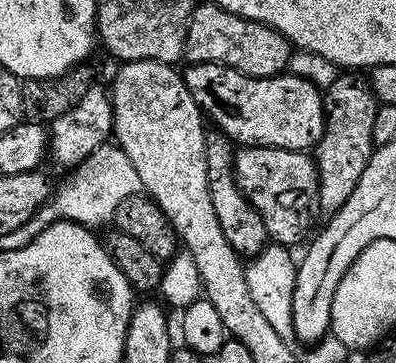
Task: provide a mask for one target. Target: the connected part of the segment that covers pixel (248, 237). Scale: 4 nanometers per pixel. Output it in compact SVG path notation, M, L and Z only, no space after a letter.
M216 129L206 130L205 148L207 149L207 189L211 193L211 205L215 208L215 217L219 217L219 229L223 229L223 237L236 249L242 257L253 257L265 250L270 242L267 225L263 217L247 201L247 197L239 189L235 170L235 144Z

